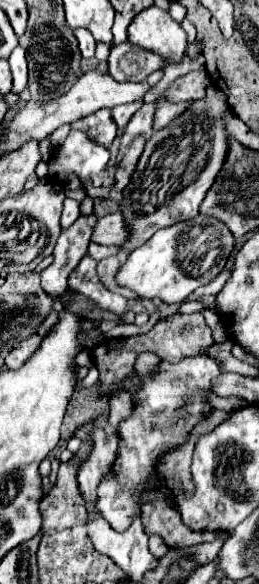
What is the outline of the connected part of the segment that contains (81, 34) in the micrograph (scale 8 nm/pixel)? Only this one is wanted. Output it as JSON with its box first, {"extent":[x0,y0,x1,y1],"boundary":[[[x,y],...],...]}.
{"extent":[74,28,96,58],"boundary":[[[78,28],[78,30],[74,30],[74,36],[76,36],[76,40],[78,40],[78,48],[80,48],[82,56],[84,56],[84,58],[92,58],[92,56],[94,56],[96,40],[92,38],[90,30],[86,30],[86,28]]]}

